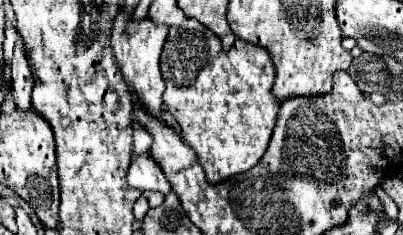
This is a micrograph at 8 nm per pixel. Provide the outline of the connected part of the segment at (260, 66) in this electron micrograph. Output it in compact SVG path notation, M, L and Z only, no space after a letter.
M186 17L180 25L170 27L168 39L162 49L160 69L162 69L162 79L166 83L164 103L168 111L176 117L184 141L194 147L206 171L206 179L210 183L218 183L226 177L248 171L262 159L280 111L280 103L272 93L276 67L272 65L268 49L236 39L232 49L224 51L220 37L216 37L210 29L206 29L198 19Z

